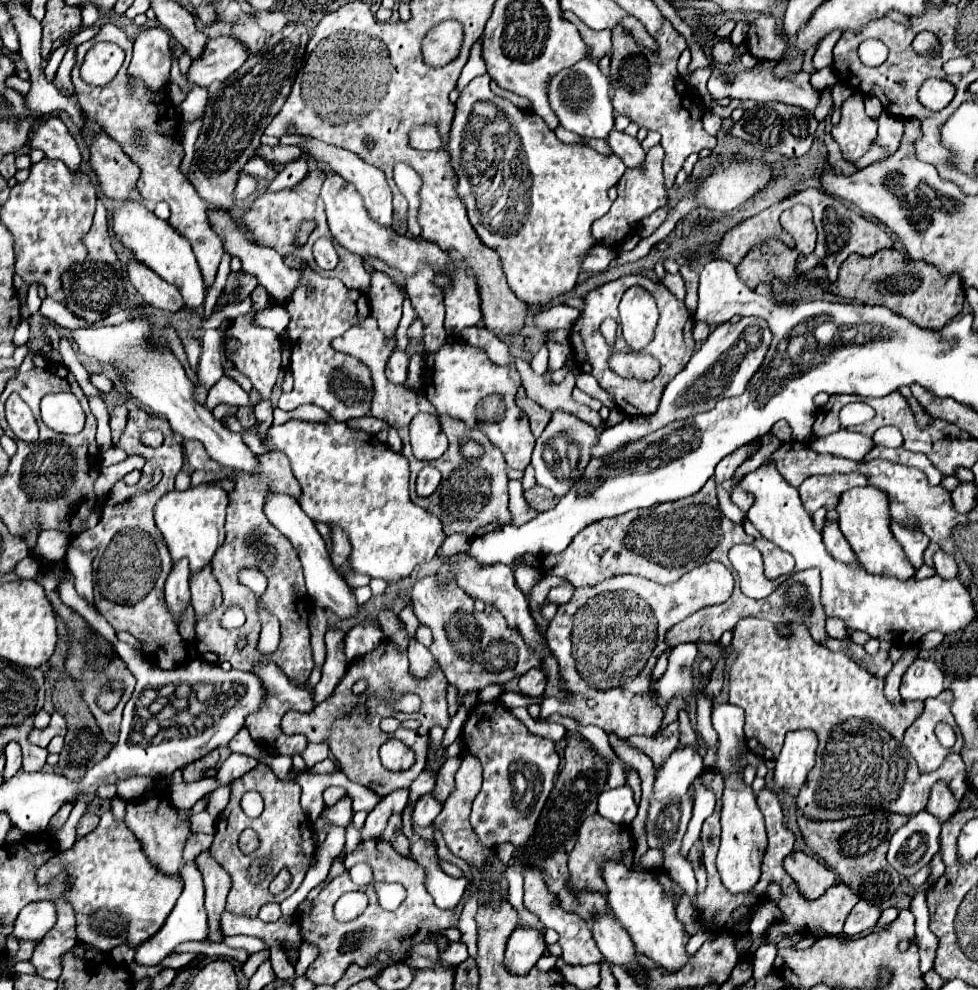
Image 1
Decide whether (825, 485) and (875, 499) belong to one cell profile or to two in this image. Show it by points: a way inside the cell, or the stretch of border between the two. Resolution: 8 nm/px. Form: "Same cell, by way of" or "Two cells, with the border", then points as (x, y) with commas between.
Two cells, with the border (834, 508), (839, 503), (844, 492), (855, 487), (869, 486), (870, 484)

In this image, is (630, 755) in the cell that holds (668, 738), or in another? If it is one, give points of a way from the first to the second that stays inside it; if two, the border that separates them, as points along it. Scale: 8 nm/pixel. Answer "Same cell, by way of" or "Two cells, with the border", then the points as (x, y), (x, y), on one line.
Two cells, with the border (627, 739), (629, 743), (637, 745), (644, 754), (647, 754), (657, 768)

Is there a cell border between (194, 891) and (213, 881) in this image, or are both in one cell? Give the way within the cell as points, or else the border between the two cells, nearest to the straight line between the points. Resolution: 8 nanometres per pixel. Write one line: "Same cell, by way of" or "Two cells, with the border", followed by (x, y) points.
Two cells, with the border (193, 863), (200, 871), (204, 885), (205, 909), (209, 922), (209, 936), (205, 941)

